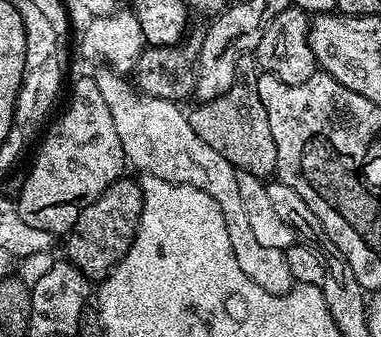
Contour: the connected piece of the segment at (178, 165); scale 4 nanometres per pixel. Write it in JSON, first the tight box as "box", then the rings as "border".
{"box":[95,69,295,295],"border":[[[112,69],[104,70],[96,72],[95,78],[99,93],[103,93],[103,101],[107,101],[107,109],[111,109],[115,133],[119,133],[128,166],[138,167],[145,175],[163,177],[163,181],[191,185],[207,193],[207,197],[215,197],[225,218],[227,237],[231,237],[231,249],[235,253],[235,261],[239,261],[239,269],[243,269],[255,285],[267,289],[272,295],[289,294],[295,284],[291,268],[287,266],[287,257],[283,251],[270,249],[255,238],[239,194],[237,168],[229,164],[227,157],[215,153],[215,149],[211,149],[211,145],[191,129],[188,114],[184,110],[181,112],[176,102],[142,94],[131,86],[124,74]]]}

